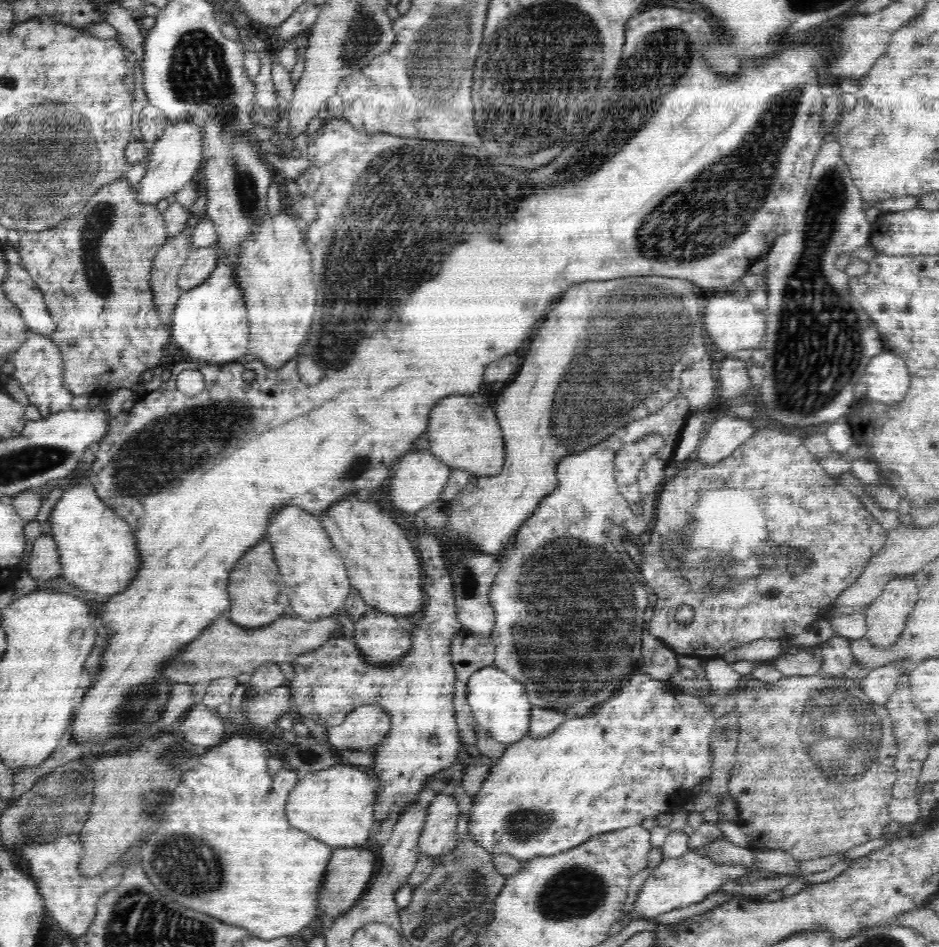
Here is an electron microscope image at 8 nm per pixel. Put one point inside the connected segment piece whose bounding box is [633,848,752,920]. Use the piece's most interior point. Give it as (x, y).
(676, 882)

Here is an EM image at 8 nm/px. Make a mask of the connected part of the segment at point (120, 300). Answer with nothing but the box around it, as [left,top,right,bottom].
[15,178,171,400]

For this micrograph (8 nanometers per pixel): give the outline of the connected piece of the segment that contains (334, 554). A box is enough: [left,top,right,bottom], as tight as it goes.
[266,505,352,622]

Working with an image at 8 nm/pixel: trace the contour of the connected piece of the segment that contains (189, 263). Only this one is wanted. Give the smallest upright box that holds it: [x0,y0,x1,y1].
[177,247,217,291]

